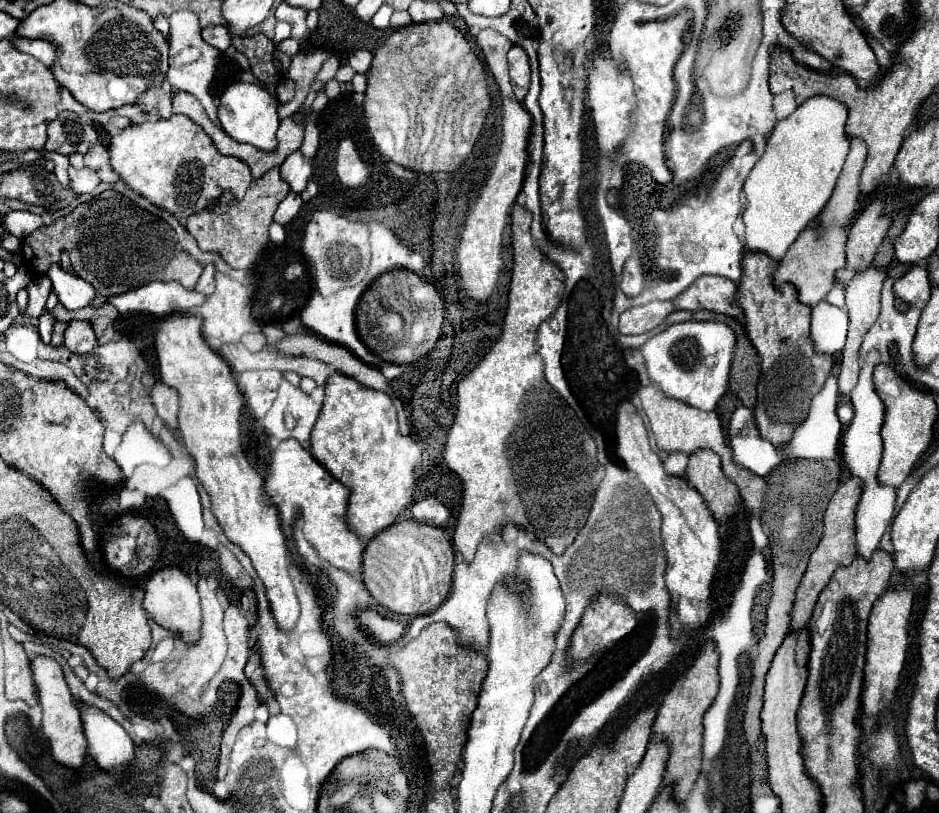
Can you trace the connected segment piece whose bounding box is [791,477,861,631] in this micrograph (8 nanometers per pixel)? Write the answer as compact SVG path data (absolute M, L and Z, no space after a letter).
M857 477L845 481L839 485L839 489L835 491L835 495L829 501L829 507L825 511L825 519L823 519L823 539L819 541L817 549L813 551L807 571L803 575L801 585L797 587L797 597L795 597L795 607L793 607L793 621L791 621L791 629L799 631L803 627L807 627L809 617L813 613L815 601L819 597L819 593L825 589L825 585L829 583L833 571L841 565L849 565L855 555L857 555L857 541L853 541L853 509L857 507L857 497L861 497L861 485L857 485Z

